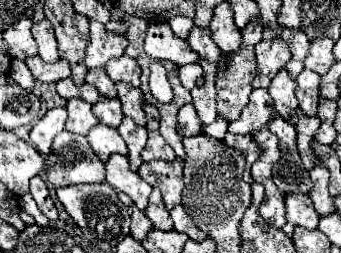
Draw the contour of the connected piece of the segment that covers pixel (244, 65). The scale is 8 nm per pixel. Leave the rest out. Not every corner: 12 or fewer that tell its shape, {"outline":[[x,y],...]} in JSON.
{"outline":[[260,19],[242,31],[236,51],[216,69],[216,111],[236,121],[256,77]]}

